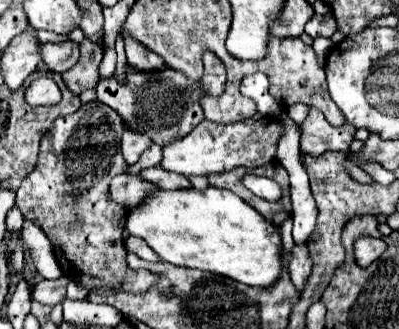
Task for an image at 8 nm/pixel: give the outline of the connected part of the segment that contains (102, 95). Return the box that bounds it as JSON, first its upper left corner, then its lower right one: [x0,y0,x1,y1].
[95,53,225,145]

